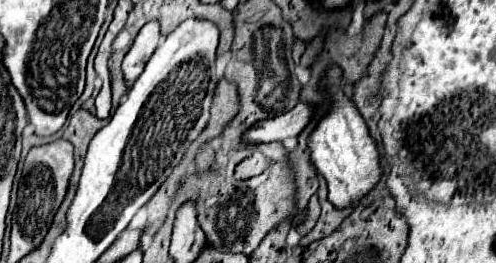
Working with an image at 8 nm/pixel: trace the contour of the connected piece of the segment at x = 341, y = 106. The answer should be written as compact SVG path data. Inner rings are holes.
M331 67L327 71L323 85L331 91L333 105L329 113L319 121L317 129L311 133L311 139L309 139L311 159L319 175L323 175L327 181L331 205L335 209L347 209L347 207L359 205L359 201L367 197L373 187L377 187L377 183L383 177L383 167L379 161L377 141L369 135L369 129L365 121L361 119L357 107L351 103L349 97L341 93L341 69Z

